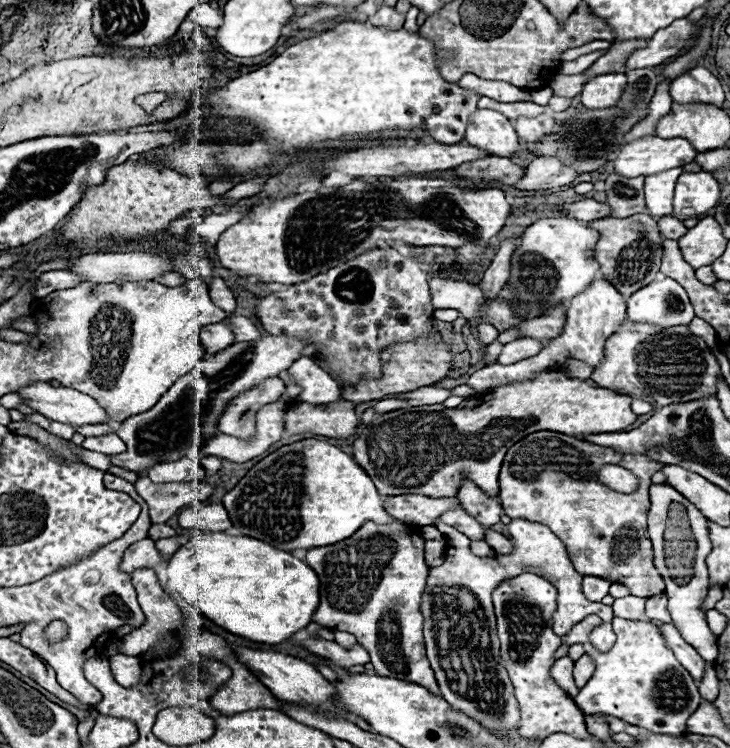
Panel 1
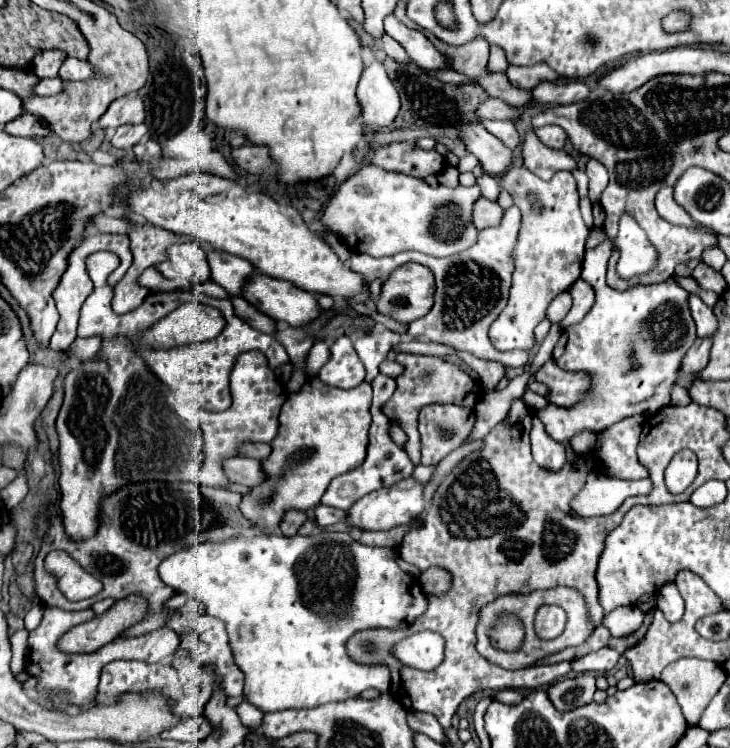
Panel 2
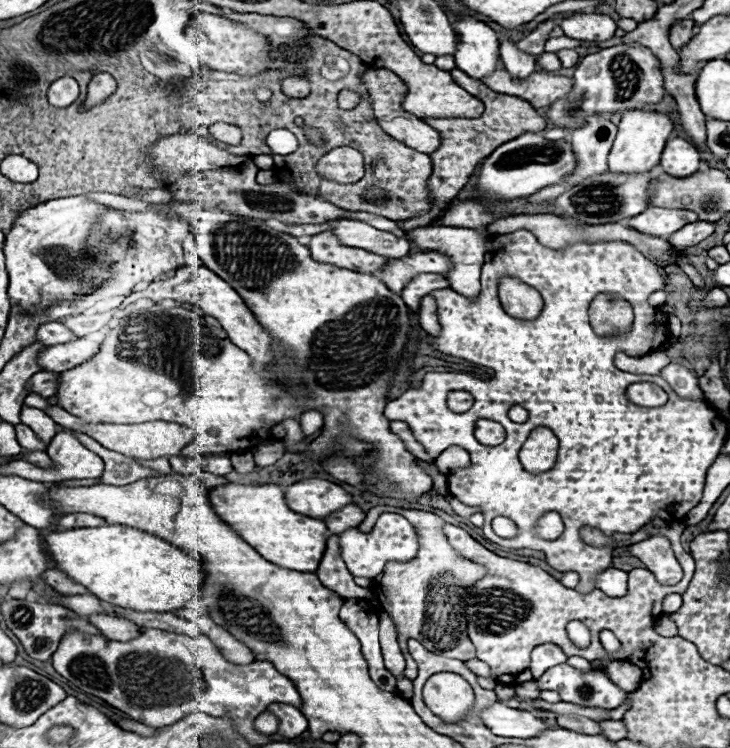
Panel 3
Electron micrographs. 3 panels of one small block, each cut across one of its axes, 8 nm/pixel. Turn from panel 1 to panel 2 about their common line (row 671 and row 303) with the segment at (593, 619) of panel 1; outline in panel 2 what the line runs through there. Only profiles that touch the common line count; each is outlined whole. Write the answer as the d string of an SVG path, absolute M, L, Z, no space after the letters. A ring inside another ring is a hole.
M604 240L596 248L588 248L584 262L582 262L582 278L592 284L596 292L596 304L592 310L584 316L582 322L562 330L558 344L554 346L552 360L562 368L562 370L584 370L594 374L592 382L592 396L588 396L584 402L576 404L574 408L566 410L562 406L552 406L548 404L542 410L534 410L534 414L544 416L544 424L548 422L548 432L556 436L560 442L568 442L576 432L580 430L592 430L592 432L602 432L604 428L612 426L614 422L640 414L644 410L656 412L664 406L670 404L670 392L676 386L676 380L680 376L680 364L686 354L686 350L692 346L696 340L696 326L690 316L686 298L688 292L682 290L674 280L666 280L660 284L638 284L628 290L614 290L606 284L606 260L608 260L608 250L614 250L614 240Z

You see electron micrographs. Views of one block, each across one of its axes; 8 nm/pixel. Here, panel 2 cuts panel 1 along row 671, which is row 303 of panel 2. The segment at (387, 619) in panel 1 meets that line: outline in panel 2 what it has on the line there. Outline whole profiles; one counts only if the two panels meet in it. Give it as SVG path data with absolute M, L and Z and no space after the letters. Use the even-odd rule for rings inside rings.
M408 262L398 266L382 284L380 294L390 294L390 316L400 324L410 324L432 308L434 274L430 268Z

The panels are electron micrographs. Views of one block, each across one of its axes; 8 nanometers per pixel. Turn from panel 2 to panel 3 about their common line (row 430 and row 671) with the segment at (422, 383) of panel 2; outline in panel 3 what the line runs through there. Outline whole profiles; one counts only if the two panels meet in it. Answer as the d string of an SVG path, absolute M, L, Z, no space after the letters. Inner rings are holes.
M374 506L366 512L364 522L358 526L362 532L370 532L378 520L380 514L394 512L402 514L404 518L412 520L412 526L420 540L418 556L410 562L388 562L384 566L384 572L374 578L374 592L382 604L382 608L390 614L394 620L398 642L402 648L402 654L406 658L406 678L414 680L418 676L418 667L406 648L406 642L410 638L420 640L430 652L436 652L440 656L456 658L456 660L470 660L476 658L474 644L470 642L466 634L466 618L464 618L464 604L460 602L460 596L464 594L464 588L478 582L486 576L486 568L478 566L470 560L460 558L448 544L448 540L442 534L444 520L436 514L422 512L422 510L404 510L404 508L392 508L392 506Z

